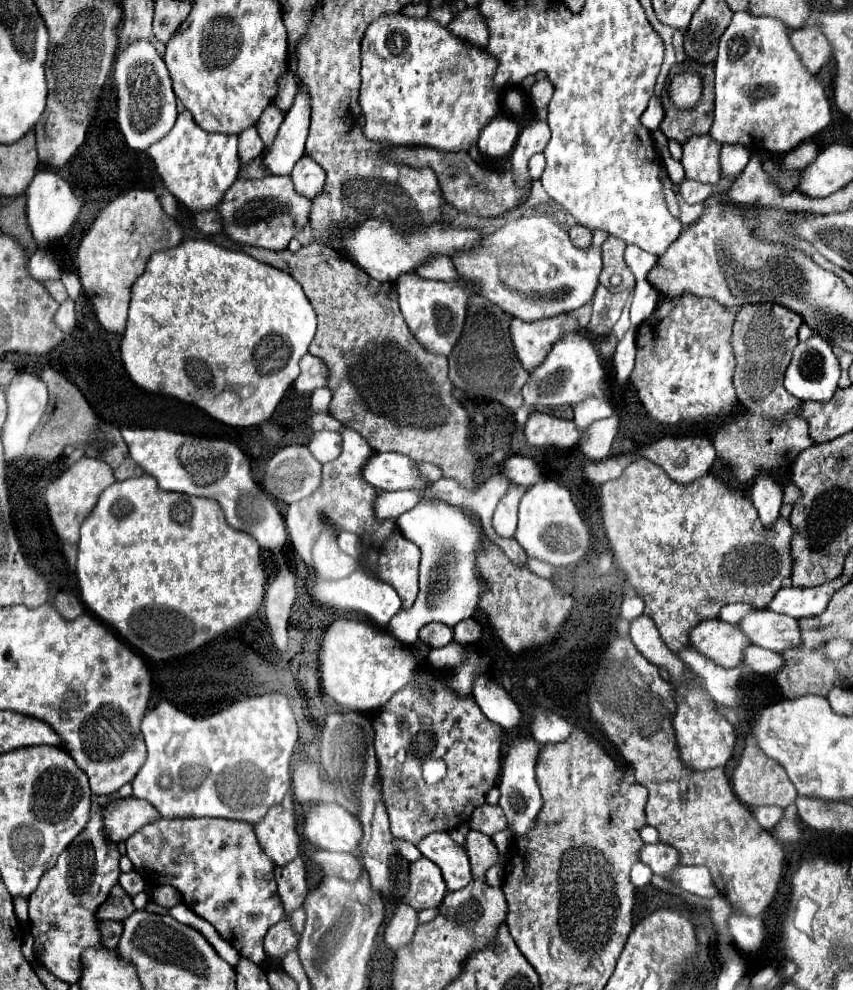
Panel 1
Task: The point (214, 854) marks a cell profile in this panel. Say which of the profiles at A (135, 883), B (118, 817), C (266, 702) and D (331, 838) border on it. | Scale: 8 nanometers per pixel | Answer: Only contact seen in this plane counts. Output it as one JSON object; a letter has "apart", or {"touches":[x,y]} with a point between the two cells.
{"A":{"touches":[141,874]},"B":{"touches":[140,828]},"C":{"touches":[209,816]},"D":"apart"}

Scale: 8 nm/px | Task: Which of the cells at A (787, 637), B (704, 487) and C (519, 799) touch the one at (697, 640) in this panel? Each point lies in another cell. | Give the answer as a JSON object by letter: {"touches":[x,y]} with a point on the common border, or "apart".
{"A":{"touches":[743,633]},"B":{"touches":[695,626]},"C":"apart"}

